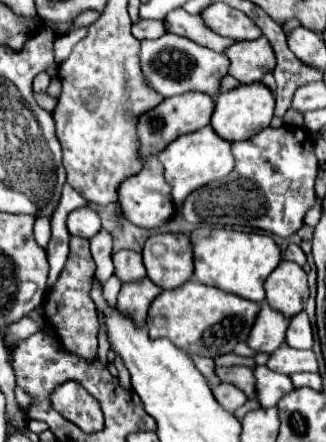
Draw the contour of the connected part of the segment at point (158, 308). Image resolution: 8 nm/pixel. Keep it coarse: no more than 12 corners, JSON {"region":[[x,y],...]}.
{"region":[[189,280],[163,290],[151,338],[215,358],[249,336],[257,302]]}

